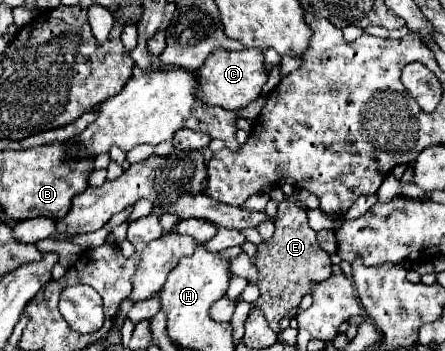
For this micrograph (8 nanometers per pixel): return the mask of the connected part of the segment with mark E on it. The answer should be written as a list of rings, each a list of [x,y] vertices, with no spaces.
[[[280,202],[274,224],[274,236],[258,246],[258,256],[254,260],[260,272],[256,282],[256,286],[260,288],[260,298],[254,302],[254,306],[264,312],[270,328],[278,334],[280,320],[300,304],[304,294],[310,294],[310,286],[332,276],[332,262],[330,254],[318,246],[316,232],[308,226],[306,210],[298,208],[292,202]]]

